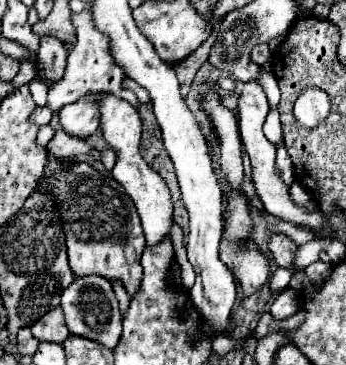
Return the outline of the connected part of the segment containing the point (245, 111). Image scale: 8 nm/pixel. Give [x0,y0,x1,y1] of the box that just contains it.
[237,83,325,229]

